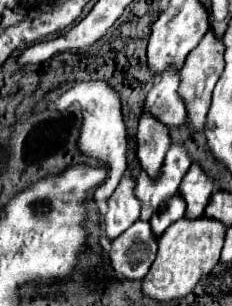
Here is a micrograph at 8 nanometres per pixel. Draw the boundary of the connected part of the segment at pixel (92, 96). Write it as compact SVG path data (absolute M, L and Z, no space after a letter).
M88 80L88 82L80 82L80 86L68 90L56 104L56 110L66 110L72 104L80 104L82 110L82 130L80 130L80 138L78 138L78 148L94 158L104 160L104 164L108 166L108 178L106 182L100 186L100 190L96 188L94 198L96 200L108 200L110 194L114 192L114 188L120 182L120 176L126 170L126 152L128 152L128 142L126 142L126 124L124 124L124 116L122 116L122 100L118 96L118 92L114 90L114 86L106 80Z

